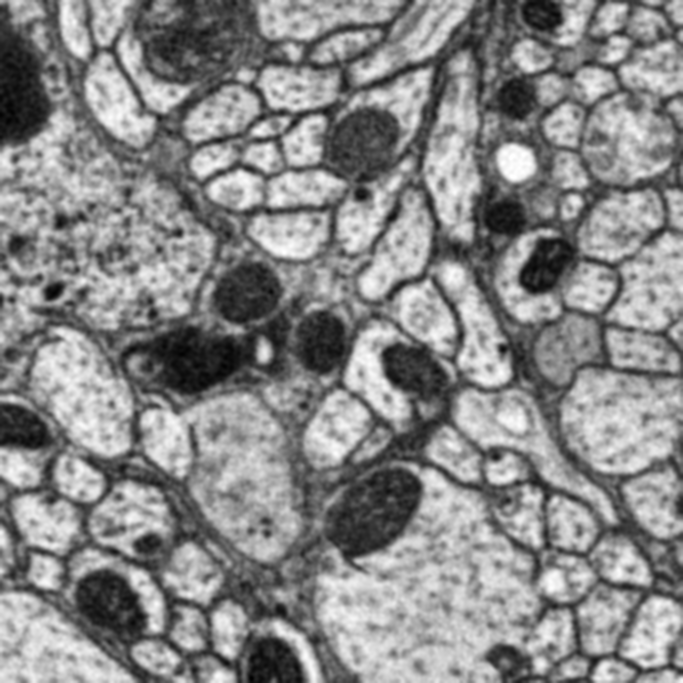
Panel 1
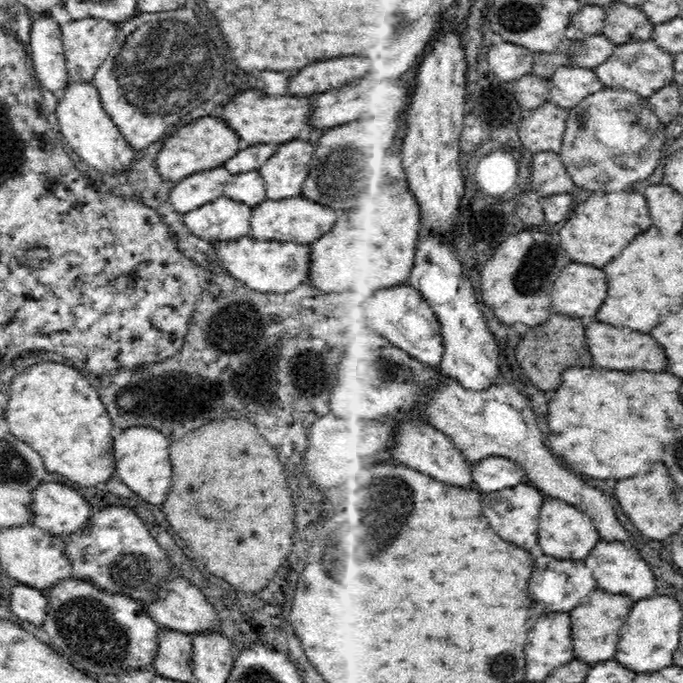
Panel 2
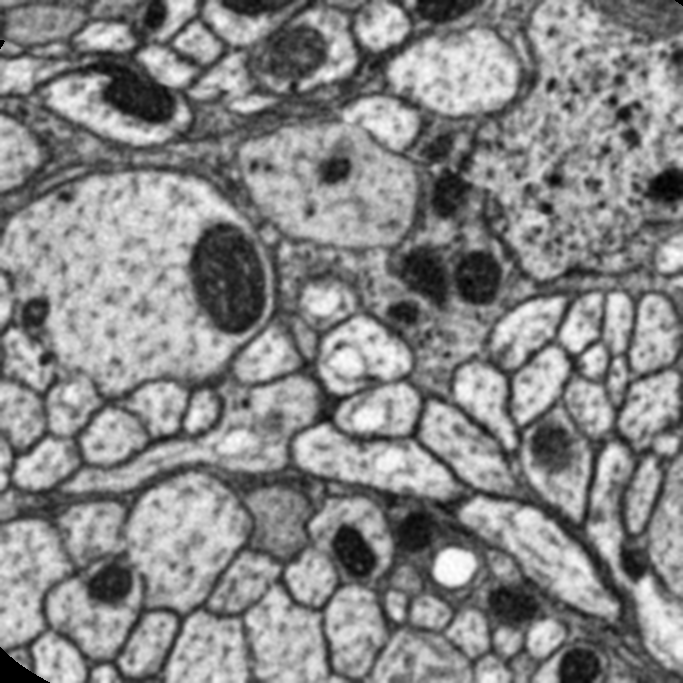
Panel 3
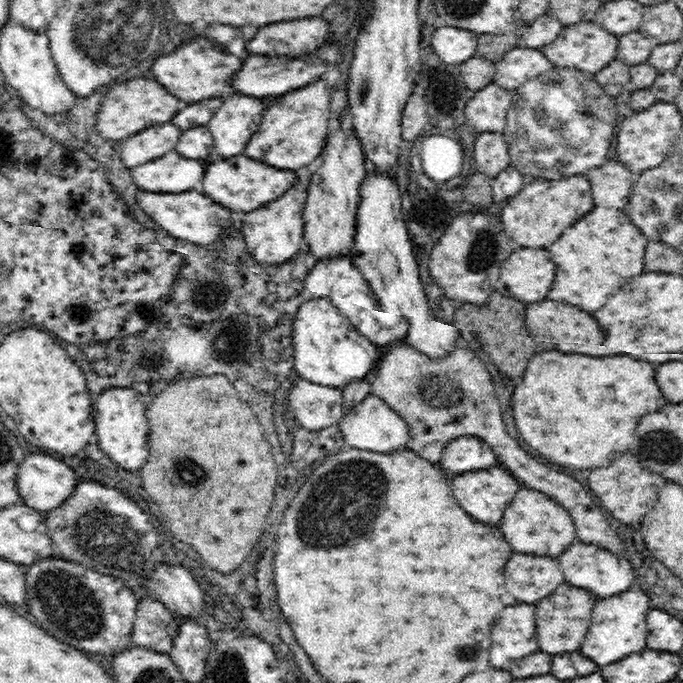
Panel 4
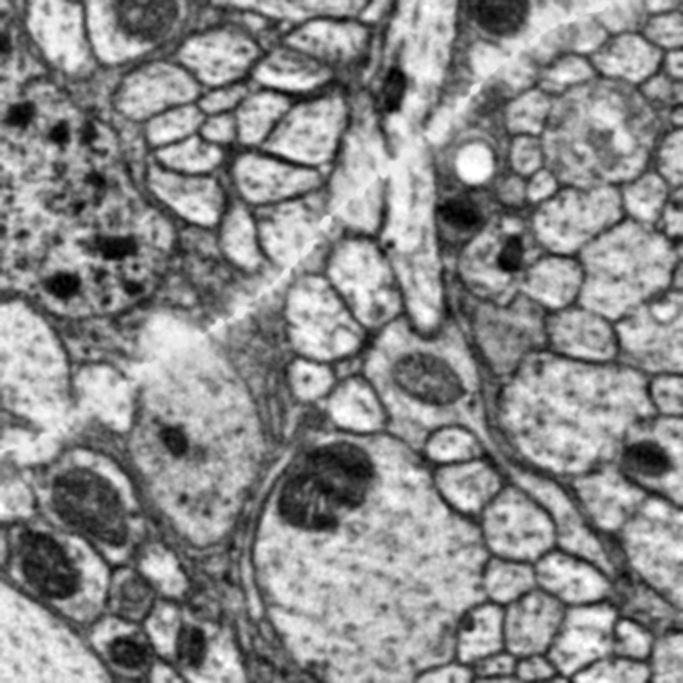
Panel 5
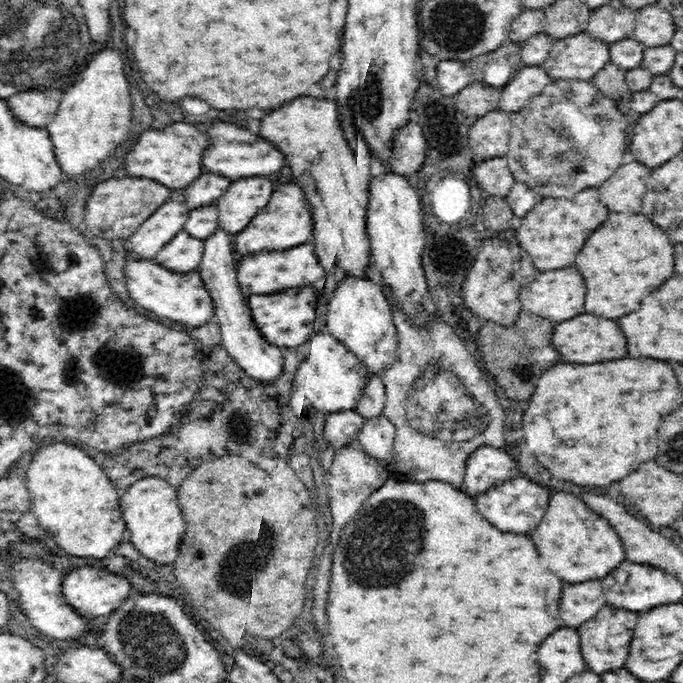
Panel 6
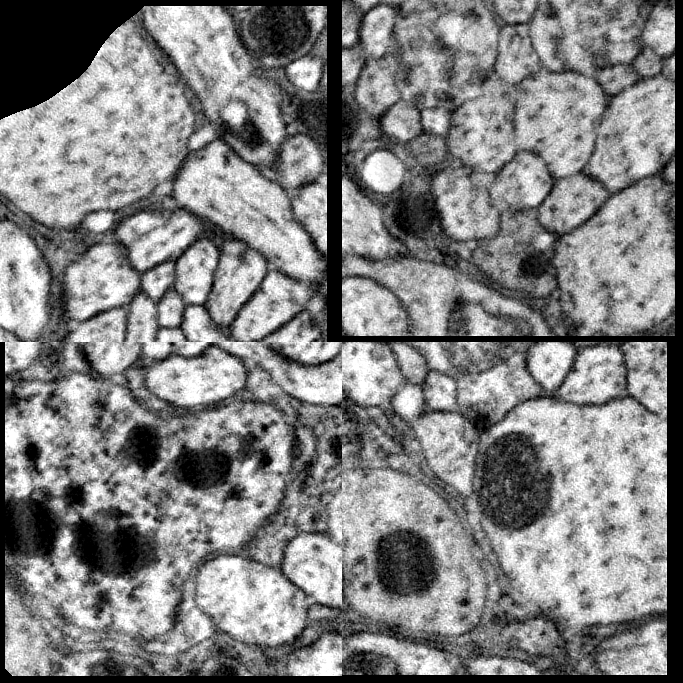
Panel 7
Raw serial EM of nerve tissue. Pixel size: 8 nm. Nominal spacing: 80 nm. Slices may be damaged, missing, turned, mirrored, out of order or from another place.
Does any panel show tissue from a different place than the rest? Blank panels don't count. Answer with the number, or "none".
none

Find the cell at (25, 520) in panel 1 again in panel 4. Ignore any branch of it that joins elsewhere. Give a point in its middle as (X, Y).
(19, 534)

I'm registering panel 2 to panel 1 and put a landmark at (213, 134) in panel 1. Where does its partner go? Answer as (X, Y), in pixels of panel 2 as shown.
(194, 169)

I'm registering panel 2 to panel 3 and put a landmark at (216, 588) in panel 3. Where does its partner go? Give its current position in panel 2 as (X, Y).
(639, 367)

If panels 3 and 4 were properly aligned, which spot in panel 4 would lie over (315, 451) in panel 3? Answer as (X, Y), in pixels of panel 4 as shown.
(441, 341)

